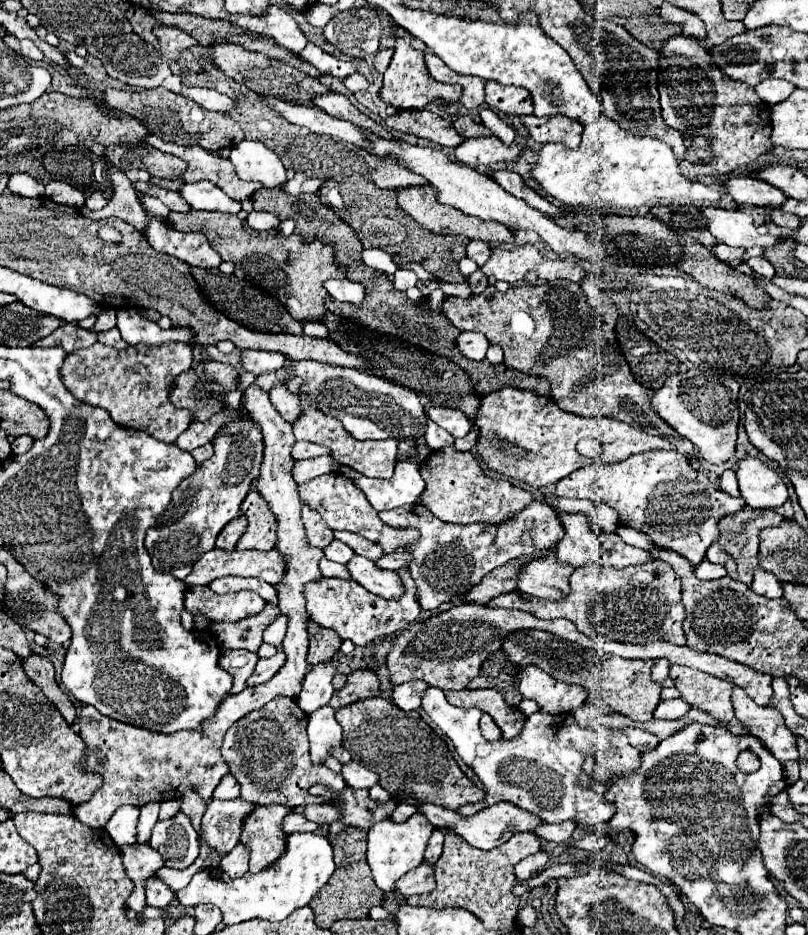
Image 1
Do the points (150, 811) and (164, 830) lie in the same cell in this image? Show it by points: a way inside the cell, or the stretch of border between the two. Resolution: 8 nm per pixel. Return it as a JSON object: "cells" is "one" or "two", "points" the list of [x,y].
{"cells":"two","points":[[149,842],[152,835],[153,827],[155,826],[155,823],[157,823],[158,820]]}

